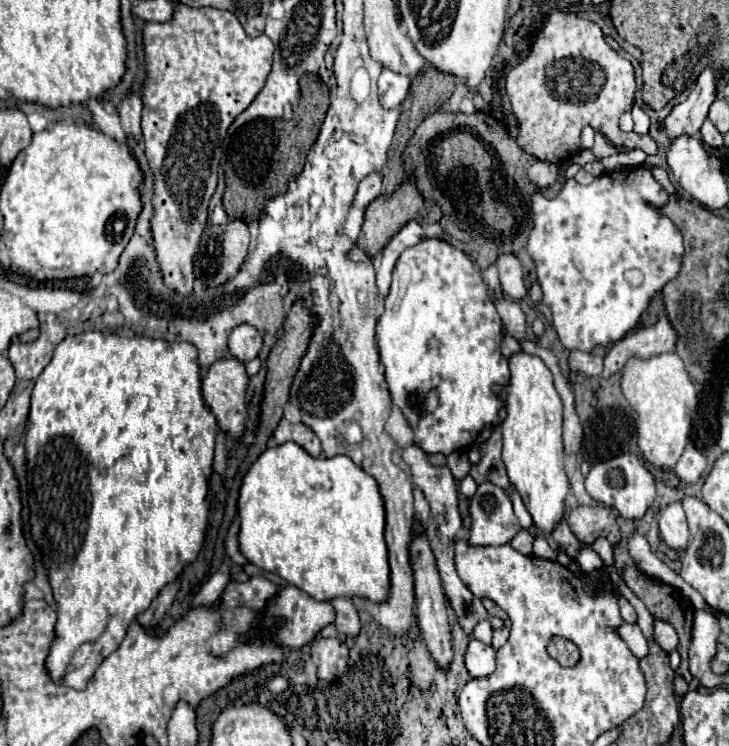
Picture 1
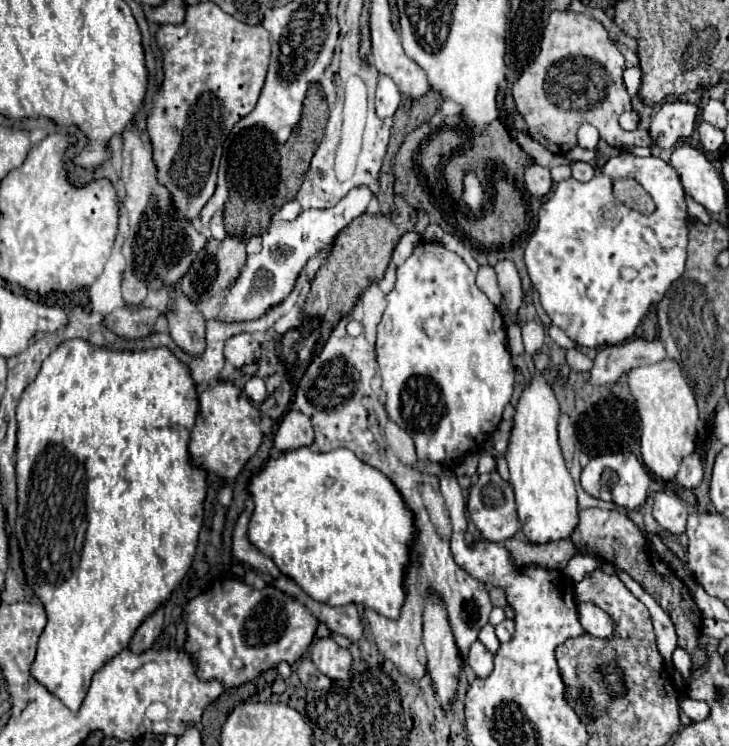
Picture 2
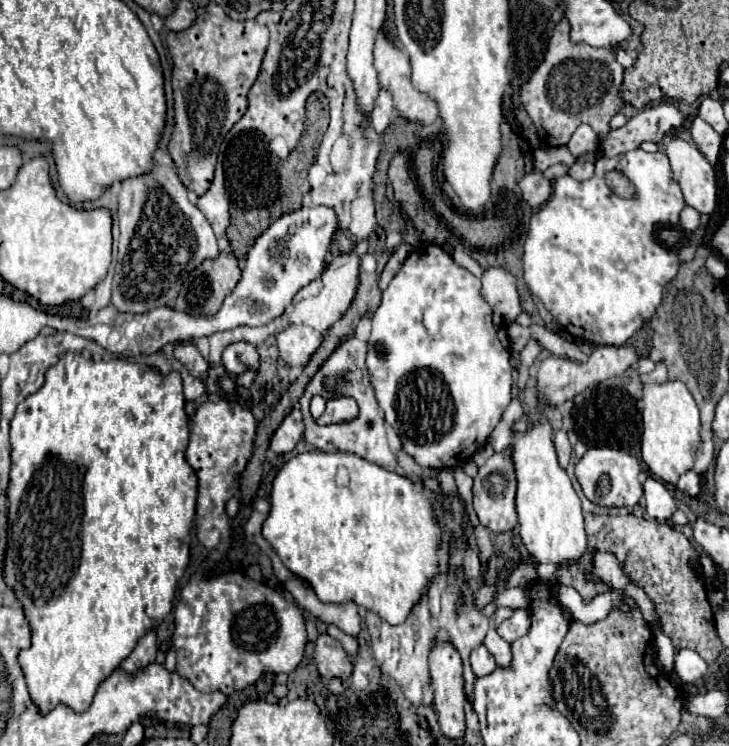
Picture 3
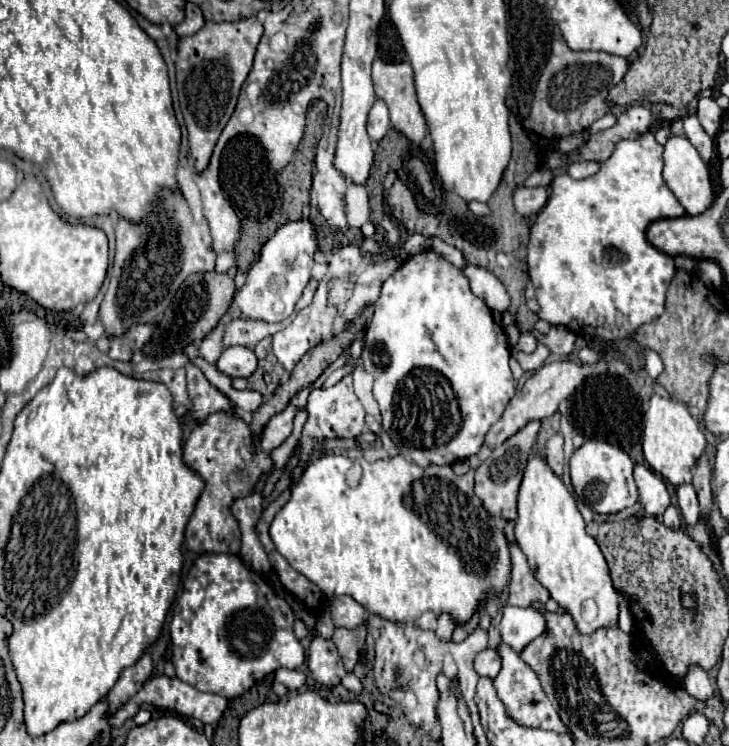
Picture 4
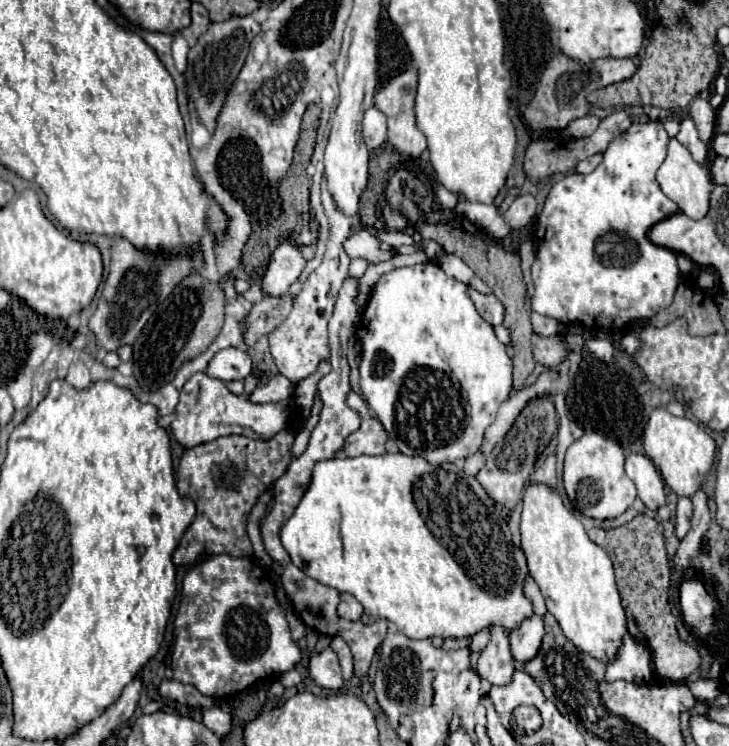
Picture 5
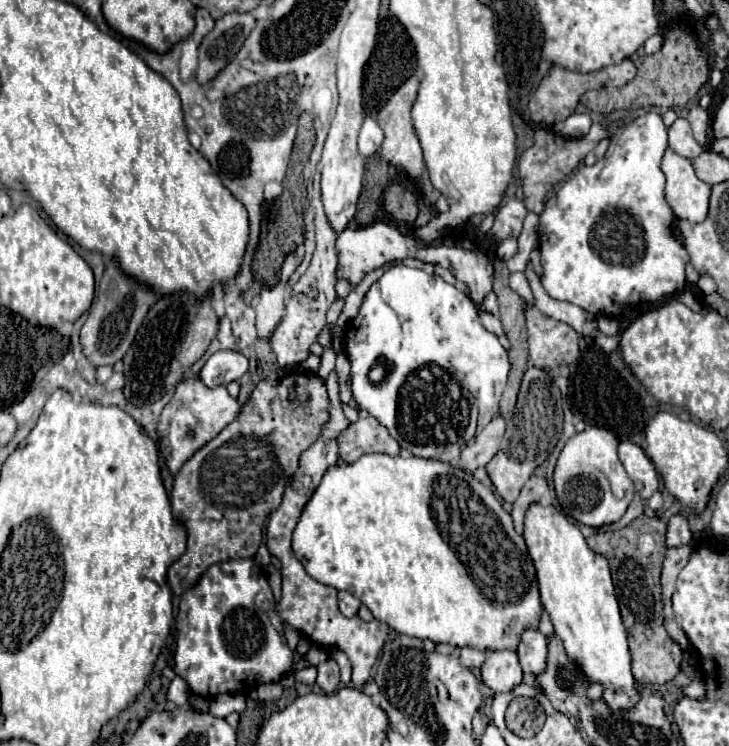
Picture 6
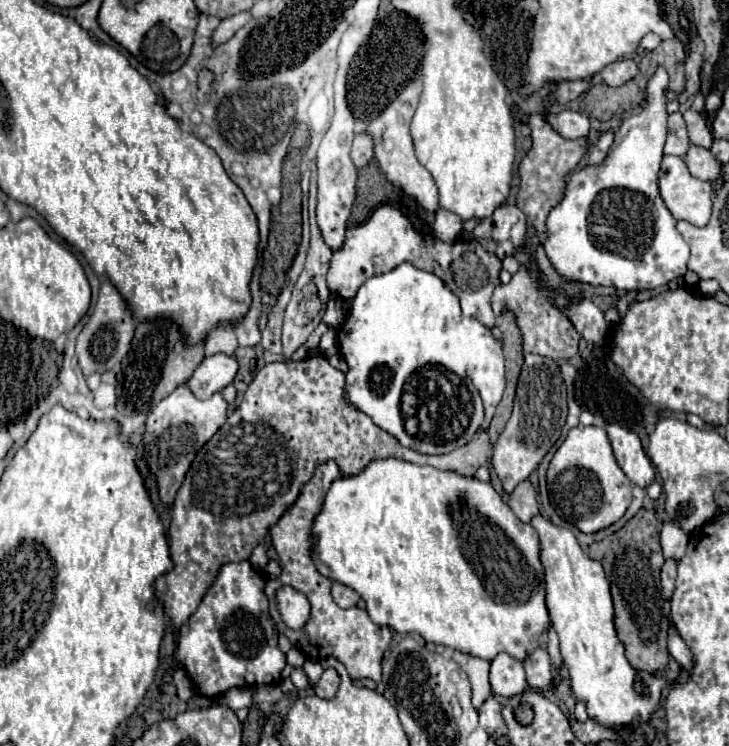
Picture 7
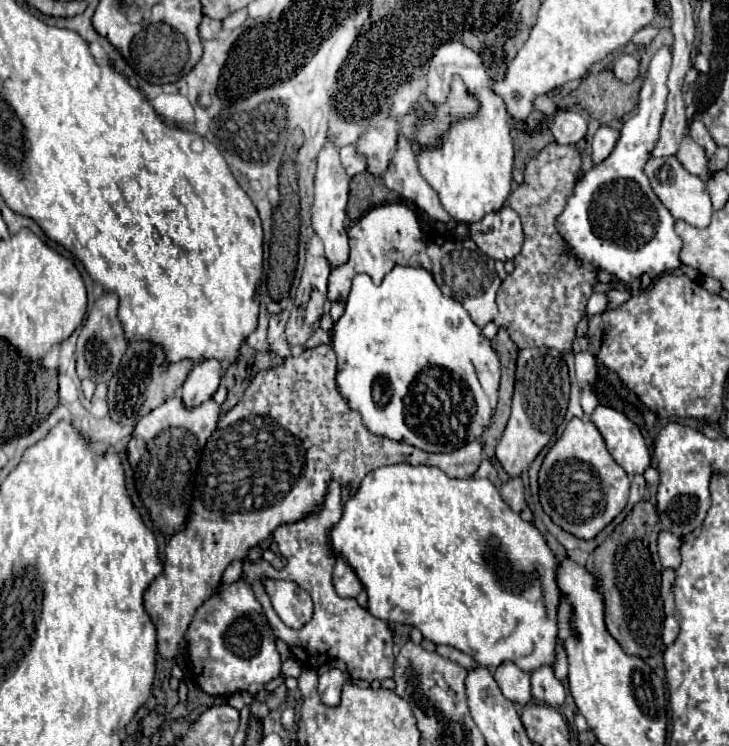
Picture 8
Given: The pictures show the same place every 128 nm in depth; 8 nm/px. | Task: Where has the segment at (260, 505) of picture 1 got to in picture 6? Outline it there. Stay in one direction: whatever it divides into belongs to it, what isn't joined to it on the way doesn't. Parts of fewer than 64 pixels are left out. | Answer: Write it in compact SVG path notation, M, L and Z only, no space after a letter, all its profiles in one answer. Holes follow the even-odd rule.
M364 454L352 464L330 466L300 514L300 520L292 532L292 550L314 580L326 586L334 586L336 590L354 590L354 596L374 614L374 618L384 620L396 632L406 636L414 636L420 640L428 638L436 644L446 642L460 648L472 646L480 650L502 650L502 648L516 650L524 628L538 628L540 622L540 594L538 594L536 572L530 562L524 538L514 532L510 514L502 508L502 504L496 500L492 490L480 484L472 474L466 474L464 470L456 470L450 464L442 464L432 458L418 458L418 456L404 458L400 454L398 456Z

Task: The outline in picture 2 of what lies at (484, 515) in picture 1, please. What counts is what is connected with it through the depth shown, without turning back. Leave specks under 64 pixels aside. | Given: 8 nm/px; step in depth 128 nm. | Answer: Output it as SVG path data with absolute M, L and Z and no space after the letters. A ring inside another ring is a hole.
M494 470L490 474L482 474L478 482L470 486L470 498L468 498L468 512L480 534L490 542L504 542L512 538L520 530L520 522L516 516L516 504L514 494L508 482L500 478L500 474Z

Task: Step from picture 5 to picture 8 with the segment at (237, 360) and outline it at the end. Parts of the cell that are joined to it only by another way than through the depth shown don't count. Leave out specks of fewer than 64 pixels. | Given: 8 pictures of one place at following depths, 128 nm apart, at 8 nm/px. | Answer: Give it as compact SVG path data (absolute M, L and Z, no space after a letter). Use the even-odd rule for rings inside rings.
M214 358L194 364L190 376L182 386L182 402L186 408L194 408L214 396L220 386L222 364Z

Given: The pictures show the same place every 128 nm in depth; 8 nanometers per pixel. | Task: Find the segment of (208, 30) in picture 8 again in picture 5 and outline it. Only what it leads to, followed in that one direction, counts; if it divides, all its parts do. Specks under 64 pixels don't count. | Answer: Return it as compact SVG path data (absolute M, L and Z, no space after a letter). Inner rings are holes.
M192 2L192 8L190 8L190 16L192 16L192 24L188 28L184 28L180 34L184 36L184 40L194 46L196 40L208 30L208 24L210 24L210 18L208 18L208 10L198 4L198 2Z

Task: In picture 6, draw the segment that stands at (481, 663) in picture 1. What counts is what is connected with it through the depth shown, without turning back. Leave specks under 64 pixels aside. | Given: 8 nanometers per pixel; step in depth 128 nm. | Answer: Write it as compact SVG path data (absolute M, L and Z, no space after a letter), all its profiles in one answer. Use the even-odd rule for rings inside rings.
M490 650L482 664L482 682L492 692L510 692L522 682L522 668L512 650Z

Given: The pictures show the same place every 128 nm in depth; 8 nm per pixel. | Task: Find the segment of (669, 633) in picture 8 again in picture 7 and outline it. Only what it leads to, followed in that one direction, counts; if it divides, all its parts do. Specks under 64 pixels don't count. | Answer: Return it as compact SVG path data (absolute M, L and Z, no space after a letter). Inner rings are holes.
M670 626L668 650L670 650L670 656L682 666L682 670L684 670L686 674L692 672L692 652L690 652L690 648L684 644L684 640L678 636L678 632L676 632L674 626Z

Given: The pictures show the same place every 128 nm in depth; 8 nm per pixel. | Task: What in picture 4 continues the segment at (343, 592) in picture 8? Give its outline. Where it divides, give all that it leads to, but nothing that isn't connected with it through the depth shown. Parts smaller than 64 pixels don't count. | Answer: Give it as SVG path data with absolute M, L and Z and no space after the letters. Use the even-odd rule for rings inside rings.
M340 596L332 602L330 606L332 612L332 622L336 628L358 628L364 624L364 614L366 610L350 596Z

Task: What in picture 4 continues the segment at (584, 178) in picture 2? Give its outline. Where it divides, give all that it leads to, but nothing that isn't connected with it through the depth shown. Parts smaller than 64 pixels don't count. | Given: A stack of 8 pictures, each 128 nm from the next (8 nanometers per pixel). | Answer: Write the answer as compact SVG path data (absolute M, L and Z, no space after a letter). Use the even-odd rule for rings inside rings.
M572 162L570 168L568 168L568 174L576 180L582 180L582 178L588 178L588 176L596 174L598 170L600 170L598 162Z

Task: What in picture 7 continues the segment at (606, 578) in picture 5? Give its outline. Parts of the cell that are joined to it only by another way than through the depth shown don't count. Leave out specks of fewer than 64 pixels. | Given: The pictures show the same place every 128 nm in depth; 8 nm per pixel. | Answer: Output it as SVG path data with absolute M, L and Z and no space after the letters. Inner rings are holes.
M540 514L534 516L530 524L540 536L540 560L546 576L546 606L560 638L562 660L570 670L574 696L586 702L588 716L610 728L650 720L658 708L666 680L658 676L658 682L634 682L636 670L628 664L624 644L620 644L612 624L614 608L602 564L584 554L576 536L568 528L556 526Z

